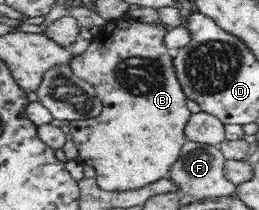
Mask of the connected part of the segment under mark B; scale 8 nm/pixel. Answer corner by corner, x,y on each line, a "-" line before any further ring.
127,17
113,18
95,31
84,53
73,56
69,61
73,73
95,88
96,97
103,104
101,114
93,120
69,123
69,132
77,148
76,161
93,167
97,173
95,180
101,189
120,192
143,187
167,178
169,169
179,160
181,148
186,142
185,125
191,113
174,72
173,52
164,46
162,40
166,31
157,24
140,23

